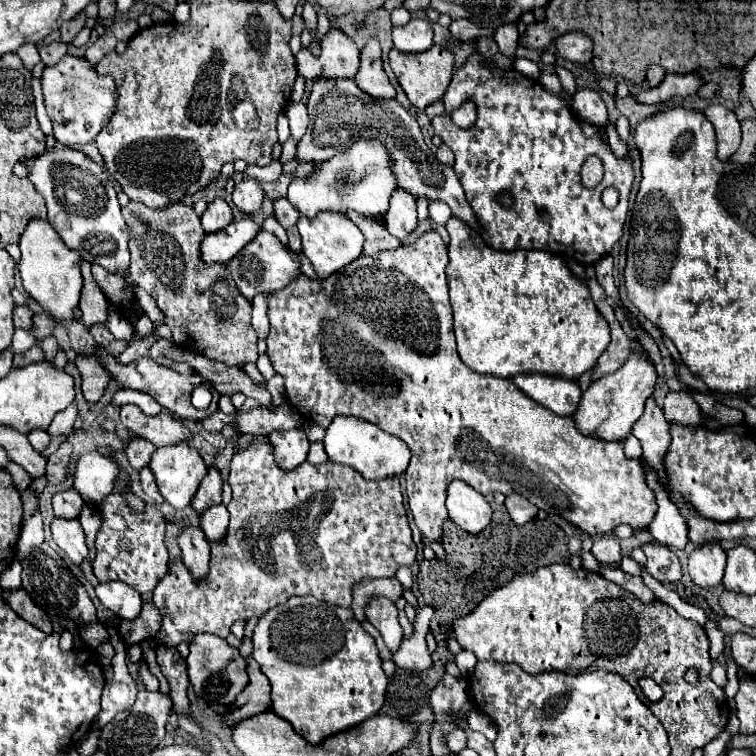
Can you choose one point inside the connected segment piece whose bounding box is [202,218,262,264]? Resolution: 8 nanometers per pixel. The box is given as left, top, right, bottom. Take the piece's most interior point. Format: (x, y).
(222, 246)

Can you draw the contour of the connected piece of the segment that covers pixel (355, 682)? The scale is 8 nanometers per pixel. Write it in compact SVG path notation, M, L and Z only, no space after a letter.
M314 596L290 598L286 604L264 612L254 628L252 658L260 664L272 686L272 710L288 720L296 734L304 740L318 744L326 736L354 728L372 718L384 704L388 678L382 670L382 660L374 638L354 618L350 608L320 602Z

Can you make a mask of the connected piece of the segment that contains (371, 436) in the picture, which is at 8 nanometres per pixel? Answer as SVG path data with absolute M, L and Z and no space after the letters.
M336 416L332 420L324 436L324 450L328 454L328 460L348 464L368 480L400 476L410 462L410 448L400 438L356 416Z

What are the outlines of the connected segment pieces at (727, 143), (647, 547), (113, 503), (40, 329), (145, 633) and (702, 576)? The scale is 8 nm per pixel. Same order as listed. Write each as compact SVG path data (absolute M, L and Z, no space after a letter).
M712 104L706 110L708 120L714 124L716 128L716 140L718 140L718 158L722 162L728 162L732 158L732 154L740 148L740 140L742 140L742 130L740 130L740 120L738 116L720 106L720 104Z
M648 542L648 544L642 544L642 550L644 550L646 558L648 558L646 570L658 582L678 582L682 578L680 560L668 546Z
M120 470L120 480L116 492L106 496L100 506L102 526L96 534L96 558L94 574L100 582L120 580L140 594L154 592L156 584L164 578L168 570L168 550L164 546L164 516L158 508L148 506L144 512L134 512L126 506L120 492L128 488L128 478Z
M36 314L34 318L32 318L32 334L36 336L36 338L46 338L46 336L50 336L52 334L52 330L54 330L54 320L48 316L48 314Z
M152 602L142 606L142 612L134 620L120 622L120 634L128 646L138 644L140 640L150 640L160 630L160 612Z
M718 542L702 544L688 556L688 572L692 576L692 582L702 588L718 586L724 578L724 568L726 554Z

